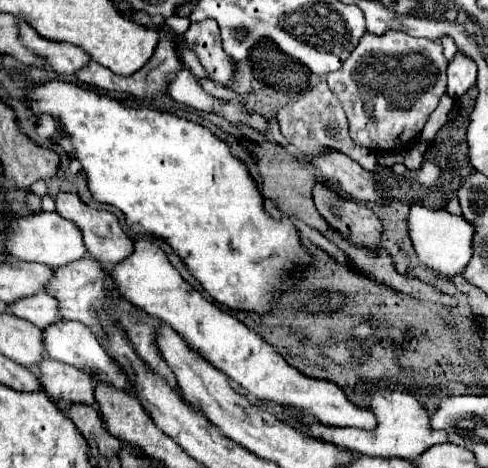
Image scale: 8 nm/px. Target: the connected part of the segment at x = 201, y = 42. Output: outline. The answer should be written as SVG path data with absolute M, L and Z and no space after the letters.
M204 19L198 23L190 23L184 33L184 41L200 57L200 63L210 73L214 83L222 87L232 77L234 61L222 49L222 39L216 21Z

